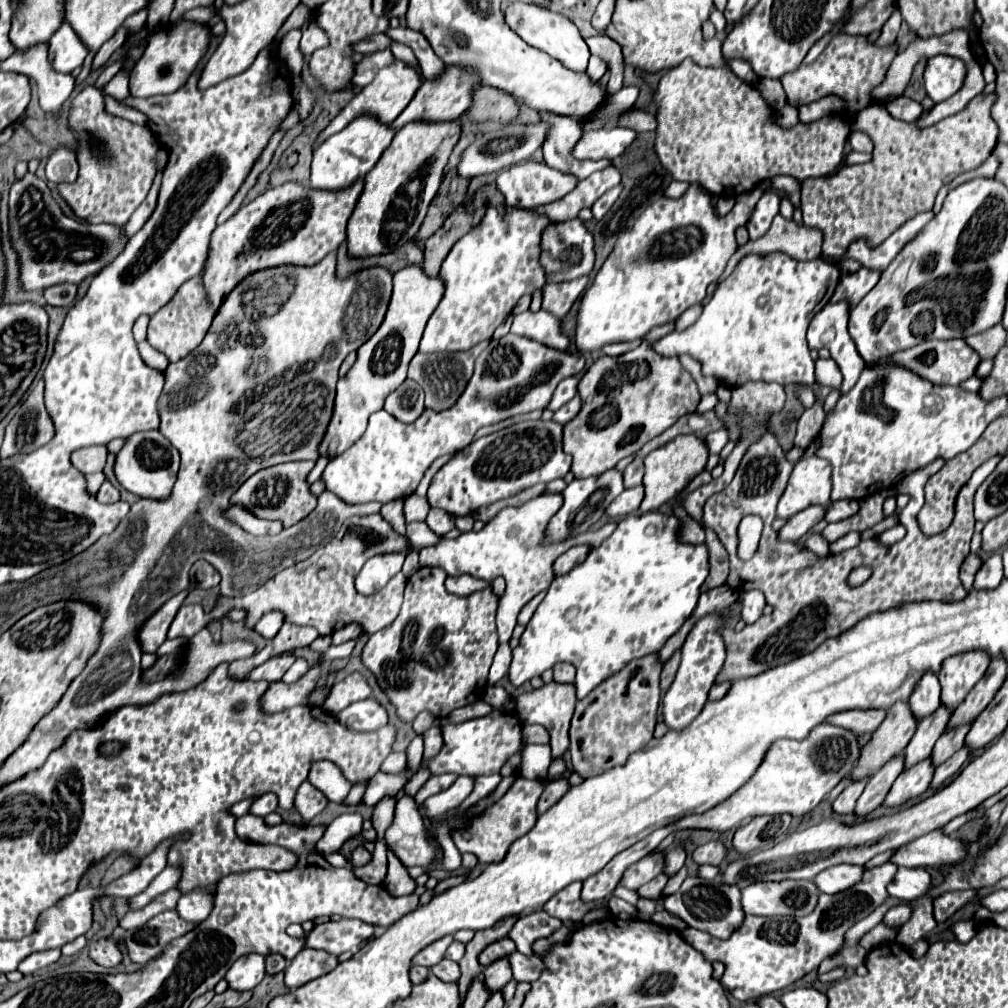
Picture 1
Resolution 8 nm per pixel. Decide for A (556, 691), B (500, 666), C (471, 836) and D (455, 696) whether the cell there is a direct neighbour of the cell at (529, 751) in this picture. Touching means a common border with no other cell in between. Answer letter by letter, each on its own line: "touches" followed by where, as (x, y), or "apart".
A: touches (550, 751)
B: apart
C: touches (530, 779)
D: apart

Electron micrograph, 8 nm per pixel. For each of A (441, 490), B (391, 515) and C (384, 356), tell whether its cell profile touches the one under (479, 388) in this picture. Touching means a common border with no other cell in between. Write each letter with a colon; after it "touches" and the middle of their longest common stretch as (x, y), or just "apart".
A: touches (463, 448)
B: touches (393, 499)
C: touches (360, 436)

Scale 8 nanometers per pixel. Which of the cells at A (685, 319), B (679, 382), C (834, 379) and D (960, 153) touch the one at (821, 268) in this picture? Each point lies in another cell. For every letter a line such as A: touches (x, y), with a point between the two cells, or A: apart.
A: touches (693, 323)
B: touches (658, 352)
C: touches (814, 372)
D: touches (828, 260)

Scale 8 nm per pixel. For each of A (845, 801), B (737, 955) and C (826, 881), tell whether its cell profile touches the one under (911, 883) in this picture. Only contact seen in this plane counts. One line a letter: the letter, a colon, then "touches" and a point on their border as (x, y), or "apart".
A: apart
B: touches (890, 882)
C: apart

